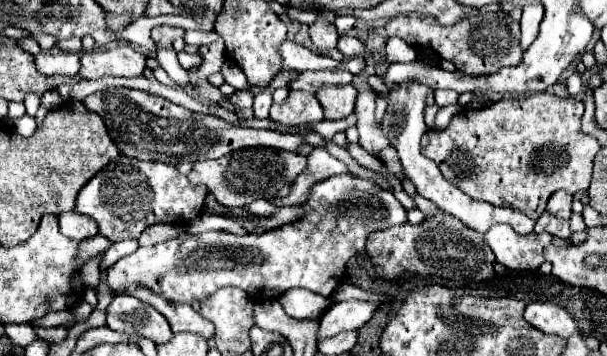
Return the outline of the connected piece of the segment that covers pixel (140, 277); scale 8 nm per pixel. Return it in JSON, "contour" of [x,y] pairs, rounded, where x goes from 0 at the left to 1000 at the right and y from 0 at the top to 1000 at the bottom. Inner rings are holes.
{"contour":[[[552,492],[522,514],[519,531],[512,531],[512,548],[502,581],[509,593],[499,615],[430,660],[410,654],[394,666],[371,649],[341,649],[328,660],[298,654],[278,677],[269,677],[249,694],[229,694],[222,711],[199,722],[186,750],[176,756],[176,795],[183,817],[199,817],[213,801],[242,801],[255,823],[265,823],[272,840],[288,851],[318,851],[321,840],[338,846],[351,817],[371,801],[404,812],[420,846],[456,840],[483,806],[499,806],[532,834],[545,834],[549,812],[568,781],[575,722],[603,705],[605,666],[614,649],[631,649],[671,621],[671,598],[664,576],[647,553],[644,537],[631,537],[614,508],[591,503],[585,492]]]}

